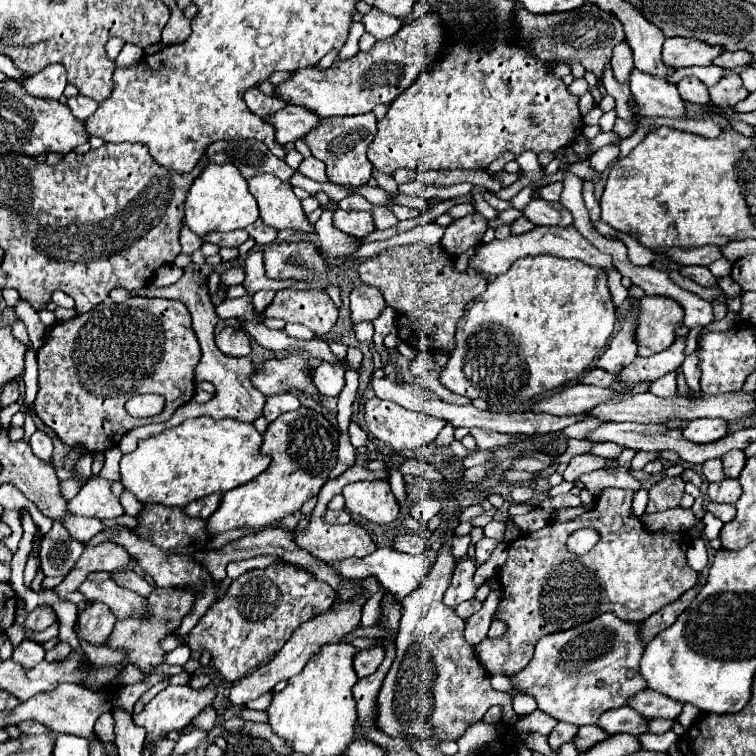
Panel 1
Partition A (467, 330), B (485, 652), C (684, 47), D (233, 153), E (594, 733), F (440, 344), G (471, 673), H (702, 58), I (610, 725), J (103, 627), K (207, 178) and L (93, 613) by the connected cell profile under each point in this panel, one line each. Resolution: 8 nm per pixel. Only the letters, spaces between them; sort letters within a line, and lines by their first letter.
A
B
C H
D
E
F
G
I
J L
K

